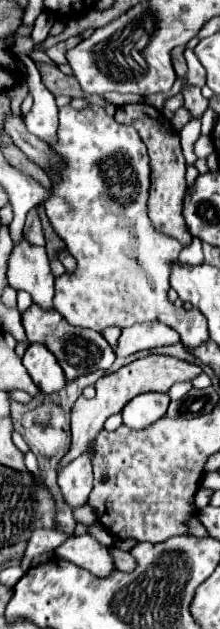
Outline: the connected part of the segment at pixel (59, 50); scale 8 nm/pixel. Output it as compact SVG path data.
M70 37L70 39L66 39L66 41L62 41L62 43L46 49L46 55L48 55L54 63L66 63L66 51L72 49L72 47L76 47L80 41L82 41L82 37Z

